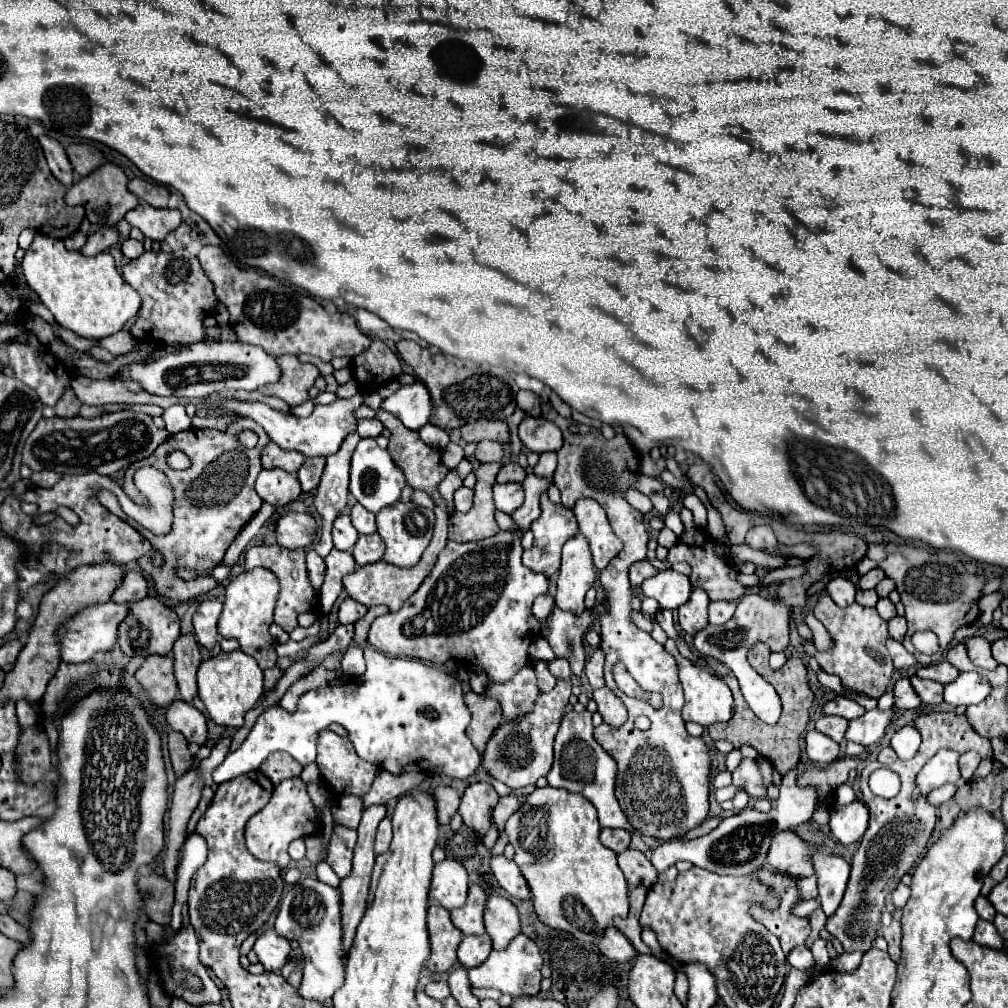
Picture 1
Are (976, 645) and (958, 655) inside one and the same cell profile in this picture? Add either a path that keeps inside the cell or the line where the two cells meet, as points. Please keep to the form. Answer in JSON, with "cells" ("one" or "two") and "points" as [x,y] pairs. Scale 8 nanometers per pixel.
{"cells":"two","points":[[964,642],[967,649],[968,657],[970,657],[971,662],[976,666],[977,670]]}

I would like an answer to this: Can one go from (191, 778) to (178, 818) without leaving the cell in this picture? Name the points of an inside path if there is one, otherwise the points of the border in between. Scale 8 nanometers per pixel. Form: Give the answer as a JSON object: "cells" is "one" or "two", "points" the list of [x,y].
{"cells":"one","points":[[184,788]]}

